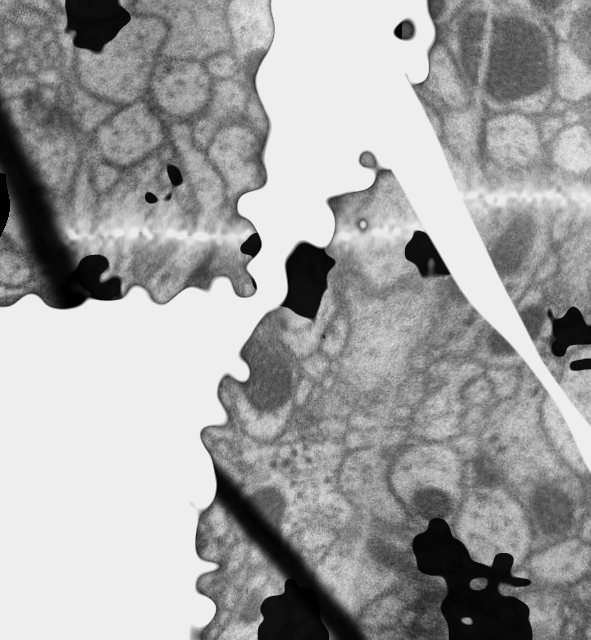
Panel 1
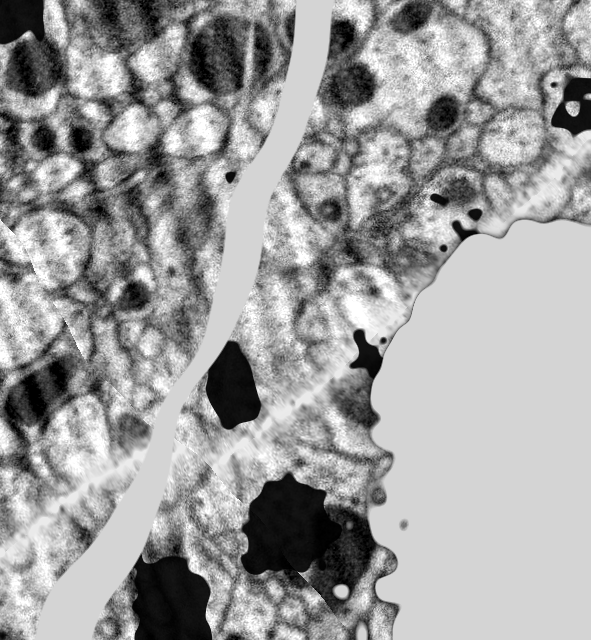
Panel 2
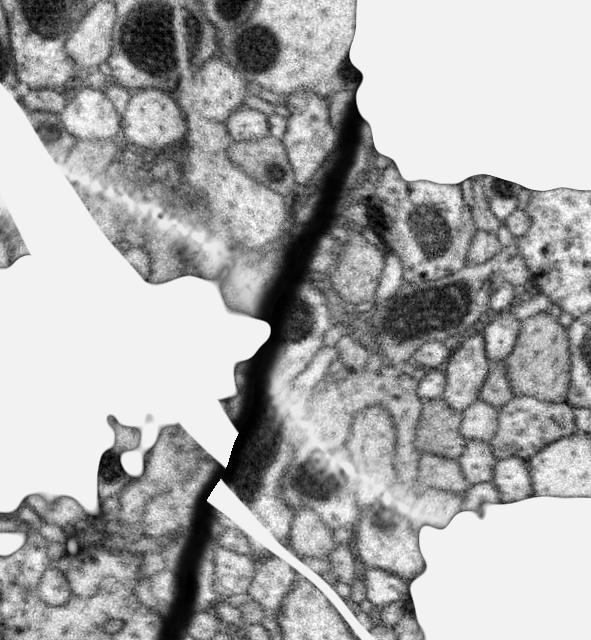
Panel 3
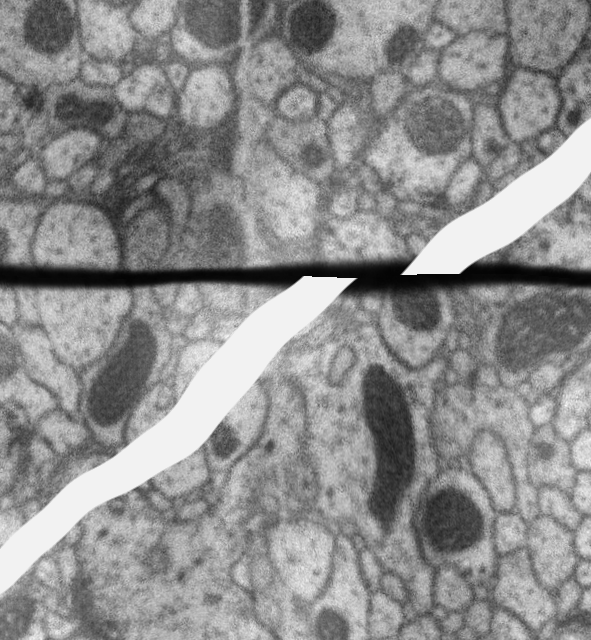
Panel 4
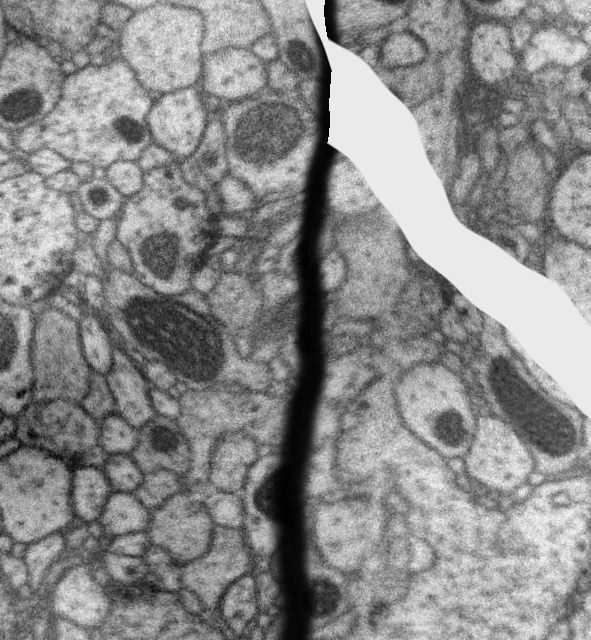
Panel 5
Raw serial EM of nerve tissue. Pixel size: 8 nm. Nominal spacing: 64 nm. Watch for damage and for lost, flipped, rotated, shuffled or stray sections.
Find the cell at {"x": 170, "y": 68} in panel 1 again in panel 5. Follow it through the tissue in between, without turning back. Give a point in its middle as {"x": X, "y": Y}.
{"x": 238, "y": 74}

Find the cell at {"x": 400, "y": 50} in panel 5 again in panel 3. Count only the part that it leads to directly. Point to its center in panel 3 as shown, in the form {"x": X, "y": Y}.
{"x": 248, "y": 124}

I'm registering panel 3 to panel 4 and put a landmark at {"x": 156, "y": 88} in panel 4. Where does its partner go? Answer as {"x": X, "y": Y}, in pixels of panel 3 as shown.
{"x": 100, "y": 112}

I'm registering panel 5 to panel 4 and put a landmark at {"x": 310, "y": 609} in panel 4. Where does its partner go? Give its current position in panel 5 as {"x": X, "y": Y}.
{"x": 338, "y": 575}

